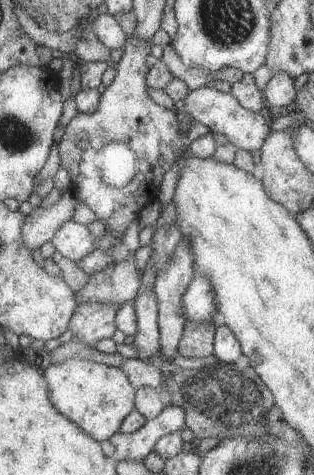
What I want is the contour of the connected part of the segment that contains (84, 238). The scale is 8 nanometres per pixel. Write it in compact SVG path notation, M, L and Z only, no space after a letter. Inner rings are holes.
M70 220L55 230L51 241L55 250L76 262L94 251L95 239L86 225Z

